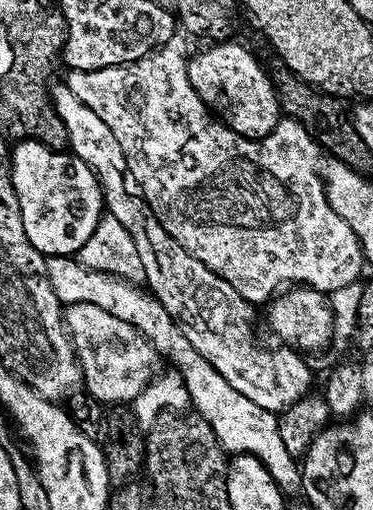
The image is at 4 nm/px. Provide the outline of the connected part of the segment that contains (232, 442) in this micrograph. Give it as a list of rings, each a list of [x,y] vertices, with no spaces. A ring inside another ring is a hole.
[[[49,256],[46,257],[46,261],[49,286],[53,286],[53,294],[57,294],[60,304],[66,306],[89,302],[93,306],[101,306],[101,310],[109,310],[109,314],[113,314],[113,318],[121,318],[121,322],[129,322],[142,336],[147,337],[156,353],[162,359],[164,356],[165,359],[171,360],[172,366],[179,371],[179,376],[183,379],[187,392],[154,392],[154,390],[148,390],[141,393],[134,400],[133,409],[135,408],[135,412],[133,411],[133,416],[140,425],[154,425],[160,419],[161,414],[166,413],[168,410],[186,409],[183,407],[191,400],[192,406],[195,407],[192,409],[194,409],[202,420],[209,422],[209,426],[217,434],[219,445],[222,446],[224,452],[257,457],[269,470],[269,474],[275,479],[275,483],[283,489],[284,493],[291,494],[294,488],[296,491],[300,487],[301,464],[296,457],[289,454],[289,450],[285,450],[285,442],[281,442],[279,416],[269,410],[260,408],[252,399],[245,398],[244,394],[241,394],[240,391],[233,390],[225,378],[193,348],[192,343],[189,342],[189,339],[185,338],[185,334],[178,328],[177,321],[166,312],[165,308],[161,306],[161,302],[155,299],[150,291],[144,290],[142,287],[139,289],[139,286],[126,280],[121,280],[118,276],[110,276],[104,272],[87,268],[85,265],[79,263],[78,259],[70,256]]]

